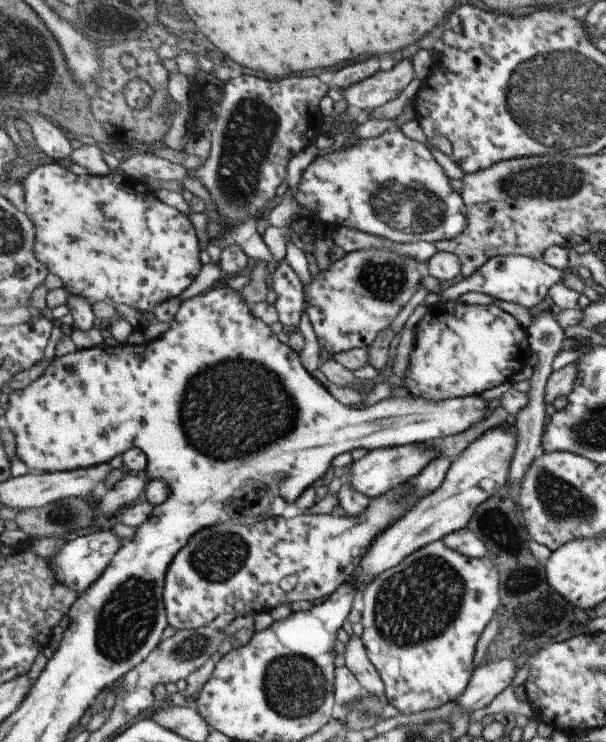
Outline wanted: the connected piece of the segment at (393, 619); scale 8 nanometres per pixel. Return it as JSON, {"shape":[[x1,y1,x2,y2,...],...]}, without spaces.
{"shape":[[439,540,416,550,361,589,364,601,361,637,383,679,388,702,401,714,414,714,459,700,477,668,473,666,473,656,479,639,500,608,499,568,495,562,487,557,467,558]]}

